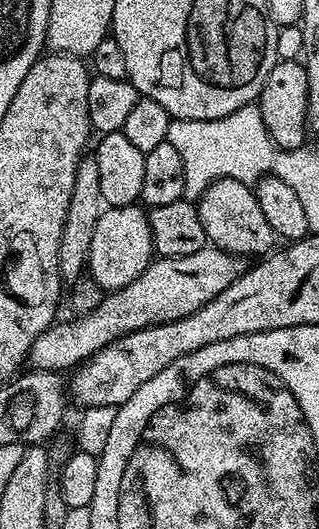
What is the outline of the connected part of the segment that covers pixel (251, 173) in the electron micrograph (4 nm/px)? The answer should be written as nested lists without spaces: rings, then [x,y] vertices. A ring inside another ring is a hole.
[[[250,103],[220,120],[206,122],[173,119],[169,126],[167,143],[176,147],[176,152],[184,163],[184,190],[189,197],[199,197],[209,191],[219,176],[229,176],[232,182],[255,185],[256,179],[268,176],[264,168],[272,164],[272,149],[276,146],[267,133],[262,114],[255,103]]]

